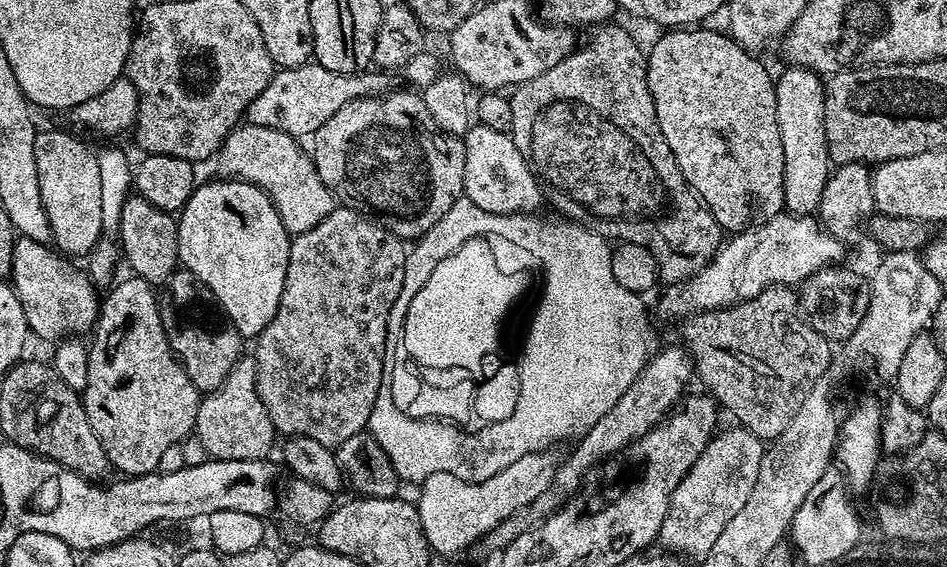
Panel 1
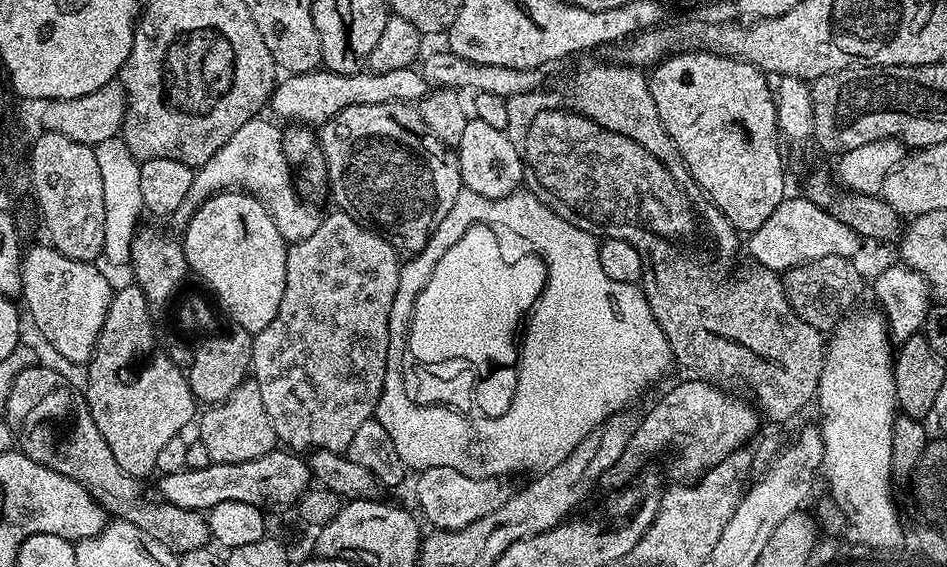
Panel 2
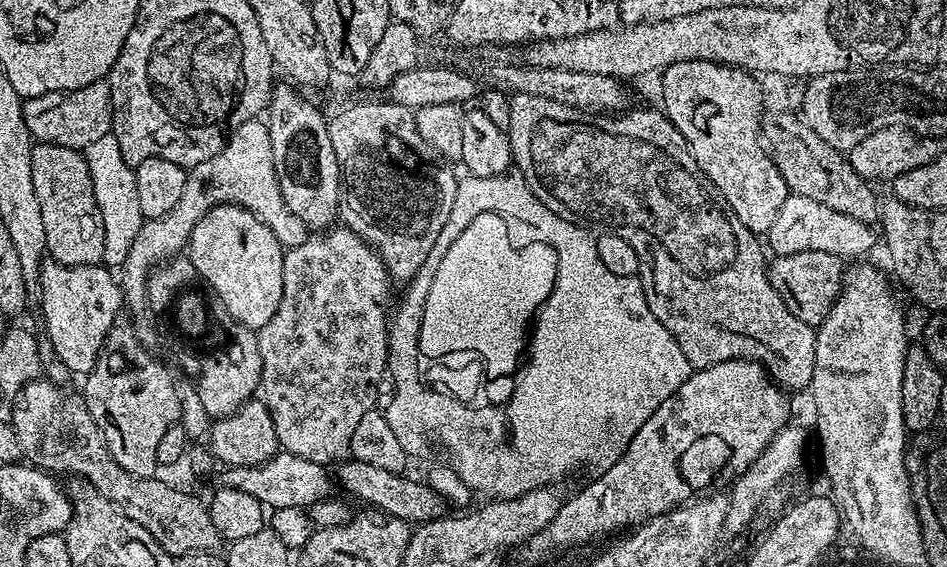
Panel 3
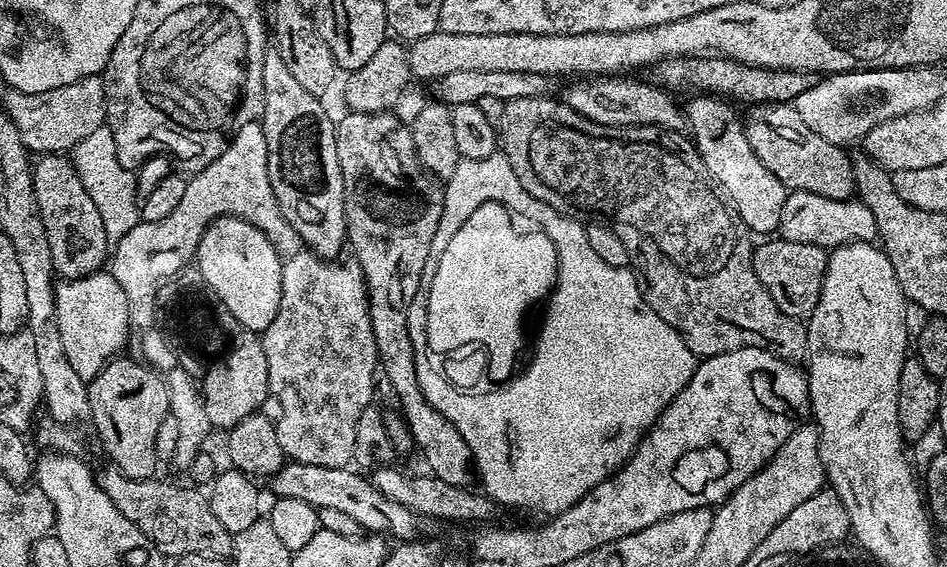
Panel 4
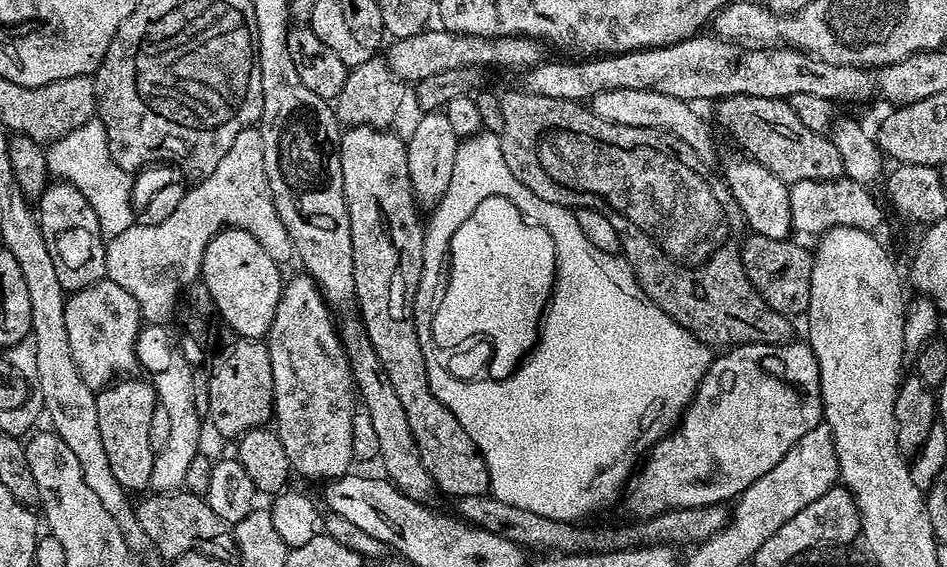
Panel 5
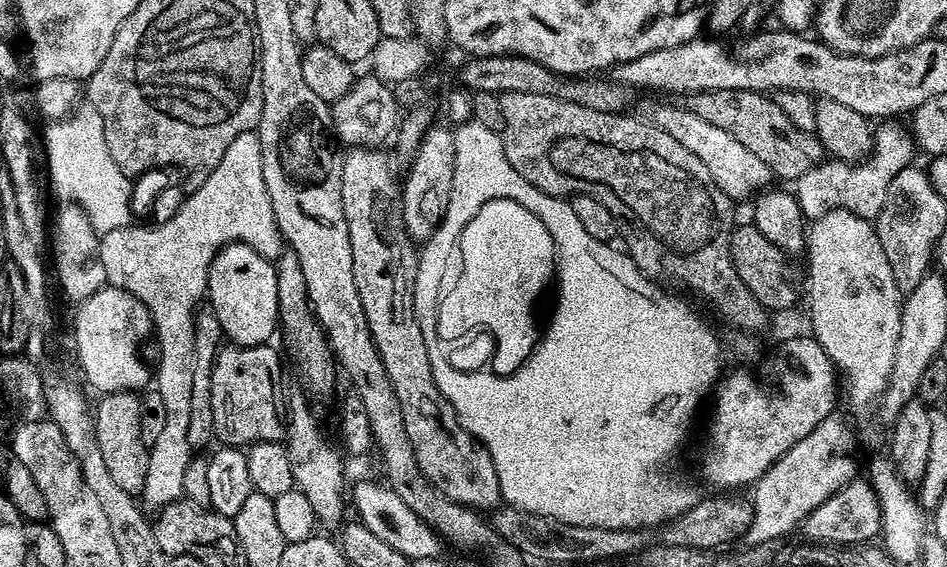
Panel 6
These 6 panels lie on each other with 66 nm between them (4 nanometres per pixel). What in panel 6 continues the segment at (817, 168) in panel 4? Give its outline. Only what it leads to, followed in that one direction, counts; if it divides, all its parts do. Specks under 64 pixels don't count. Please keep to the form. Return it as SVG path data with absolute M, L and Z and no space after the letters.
M750 90L694 92L685 97L684 107L706 122L713 123L726 134L733 135L742 146L765 162L777 179L795 181L823 159L824 151L820 140L813 133L798 130L789 116L777 106L775 99L761 92Z

